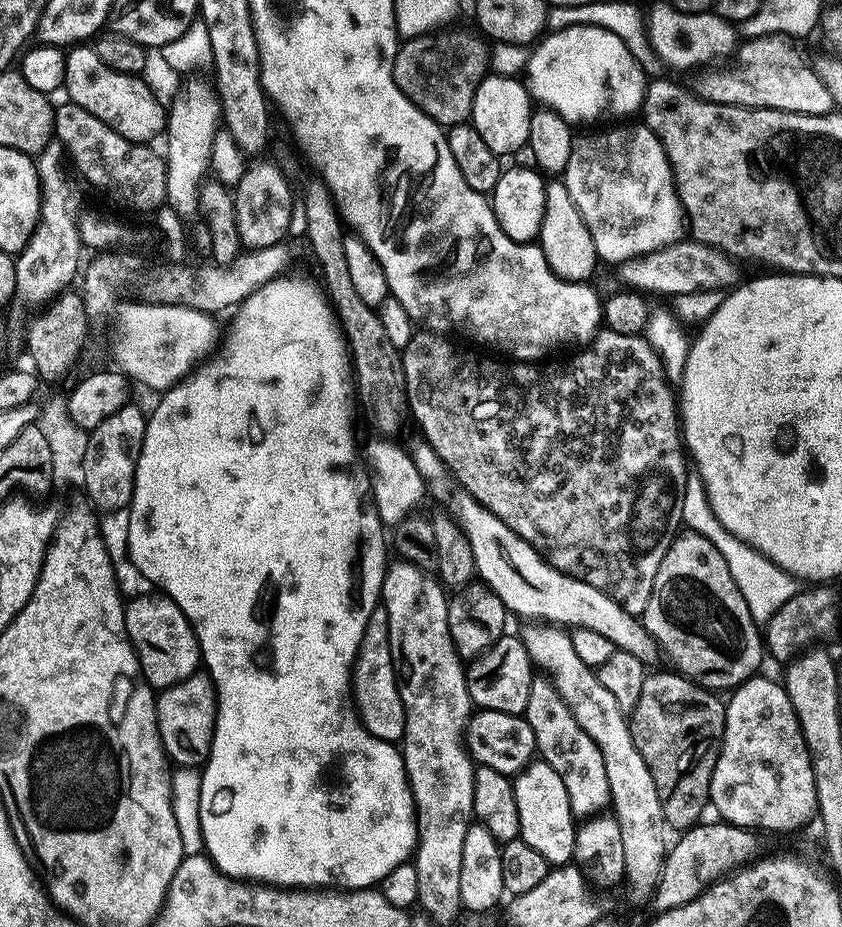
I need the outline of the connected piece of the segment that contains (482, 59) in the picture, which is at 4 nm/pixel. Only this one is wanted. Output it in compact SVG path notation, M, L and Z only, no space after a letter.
M448 31L405 39L397 47L392 71L398 90L441 126L471 121L474 94L490 72L490 50L479 35Z

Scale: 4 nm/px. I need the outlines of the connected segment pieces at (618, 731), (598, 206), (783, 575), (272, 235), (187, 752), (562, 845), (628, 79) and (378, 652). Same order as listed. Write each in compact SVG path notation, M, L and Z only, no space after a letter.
M532 622L528 624L529 628L522 632L522 639L528 657L532 659L533 665L540 668L545 677L551 680L552 685L558 690L562 702L574 714L578 726L594 738L594 746L602 753L602 766L606 766L606 782L610 782L610 812L616 817L618 830L622 830L622 851L625 854L626 862L624 863L624 880L628 884L628 900L632 904L644 904L653 899L656 894L656 887L660 881L660 875L664 869L664 857L668 854L670 847L669 841L664 841L664 832L666 825L664 815L662 814L662 802L658 798L658 786L654 786L654 778L650 778L650 766L646 766L642 754L638 754L638 746L634 746L634 738L630 734L628 725L629 717L618 706L614 694L598 682L596 673L582 658L578 658L578 653L572 645L571 635L563 627L547 622Z
M636 122L625 123L628 124L625 128L612 128L609 132L596 132L593 136L577 135L572 142L570 162L566 162L566 170L562 174L566 190L570 190L570 198L574 198L574 206L578 206L578 214L582 214L582 218L590 230L590 238L594 238L597 257L601 261L609 260L613 266L619 266L626 260L634 260L639 256L650 254L659 248L676 244L679 240L685 239L686 236L684 207L680 205L680 195L676 192L676 181L672 178L672 167L668 161L666 150L659 138L649 130L647 124L643 122L637 122L637 124L632 123Z
M696 474L689 475L686 494L682 498L682 524L687 531L705 536L712 543L713 548L718 550L718 554L722 554L722 558L726 558L730 575L734 578L734 586L738 586L739 593L746 598L746 606L757 626L767 625L768 619L774 614L778 614L778 610L782 610L782 606L786 606L786 602L790 602L790 598L796 596L798 591L796 577L791 576L786 570L782 570L774 562L770 562L770 558L766 558L734 534L727 532L722 526L722 522L718 522L708 501L704 484Z
M252 162L247 165L242 178L234 186L234 218L238 226L238 238L245 249L265 248L281 243L288 236L288 227L292 218L294 197L276 164Z
M197 674L163 689L156 697L158 734L173 765L195 769L210 754L216 725L216 687L207 674Z
M536 758L521 772L516 773L512 780L512 789L514 790L514 802L518 802L519 839L524 840L526 846L538 850L538 854L542 854L542 858L546 858L550 866L563 866L569 863L574 854L574 838L578 820L570 810L570 797L566 794L566 786L562 778L558 778L558 773L545 760Z
M570 26L569 28L558 30L557 32L549 31L547 35L529 51L528 63L526 65L526 83L528 86L528 95L532 97L537 105L549 108L552 112L557 112L566 123L579 126L579 124L592 124L595 120L602 119L603 116L635 117L632 115L634 115L635 112L637 115L644 107L644 91L647 90L650 80L642 70L640 63L634 58L634 54L630 54L630 46L626 46L626 42L622 42L622 38L618 38L618 34L614 34L610 30L599 28L598 26Z
M377 606L374 610L356 655L356 665L352 668L352 699L356 705L356 714L367 732L383 740L403 741L406 710L402 706L394 662L390 654L388 615L382 606Z

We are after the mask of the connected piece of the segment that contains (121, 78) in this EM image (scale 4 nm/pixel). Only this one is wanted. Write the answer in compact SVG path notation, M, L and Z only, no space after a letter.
M72 46L67 49L63 91L68 92L69 101L82 106L82 110L94 114L98 122L106 122L110 130L135 144L148 144L159 132L161 135L165 131L166 108L163 103L160 105L151 86L140 76L110 70L110 66L98 58L95 47Z

